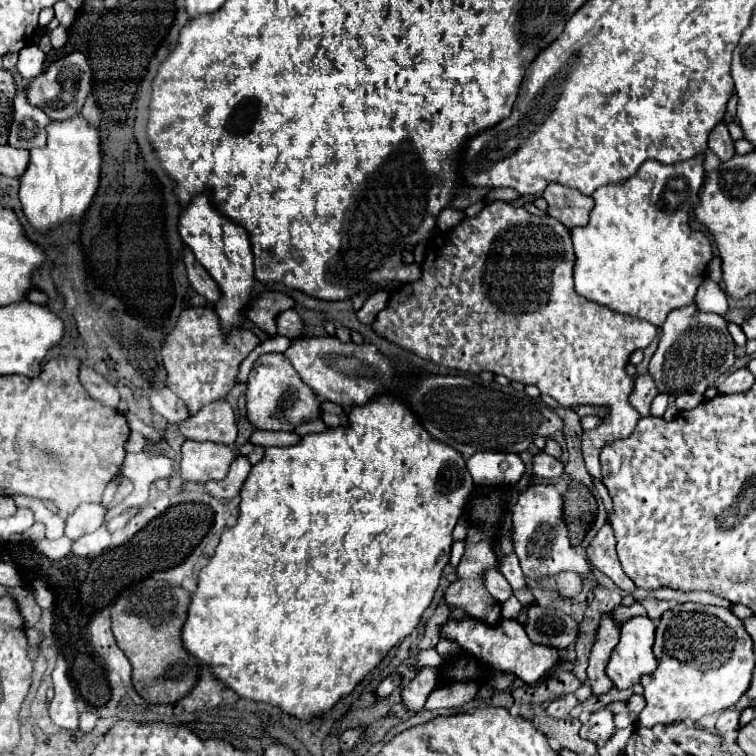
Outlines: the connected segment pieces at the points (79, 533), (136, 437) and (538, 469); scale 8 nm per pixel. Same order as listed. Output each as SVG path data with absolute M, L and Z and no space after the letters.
M80 504L76 512L72 512L66 520L66 536L70 540L78 540L88 532L98 530L106 520L108 508L104 504Z
M131 431L126 442L126 452L144 452L144 448L146 448L146 438L138 432Z
M538 452L532 460L532 466L534 466L534 474L546 480L558 478L564 472L564 462L548 456L546 452Z

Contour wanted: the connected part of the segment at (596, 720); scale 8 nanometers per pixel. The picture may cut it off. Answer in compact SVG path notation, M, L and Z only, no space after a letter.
M604 708L604 710L594 712L590 716L590 720L586 724L582 724L580 736L598 744L598 746L602 746L604 742L608 742L612 738L614 730L616 730L614 728L614 714L608 708Z

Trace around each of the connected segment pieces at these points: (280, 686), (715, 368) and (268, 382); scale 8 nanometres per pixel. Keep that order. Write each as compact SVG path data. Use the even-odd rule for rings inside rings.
M384 392L364 406L346 406L346 416L346 428L332 428L324 434L302 436L302 440L294 446L266 448L264 458L252 466L252 472L240 492L238 522L222 534L214 558L200 570L198 590L192 594L188 618L182 628L184 648L206 664L228 688L244 698L278 706L304 722L330 710L342 696L352 692L354 686L418 626L422 612L432 602L442 570L450 564L452 530L466 510L468 498L474 490L474 482L462 454L454 452L448 444L430 440L430 434L422 428L422 424L418 424L412 408L408 408L402 398Z
M694 304L678 308L668 314L666 322L660 328L658 350L650 360L648 372L654 376L654 382L662 394L680 396L686 392L704 394L722 374L734 364L734 340L726 328L726 320L718 314L698 312Z
M264 354L260 356L248 376L246 390L246 408L248 420L260 430L292 430L296 424L318 418L320 400L318 396L302 382L298 372L292 368L290 360L282 354Z

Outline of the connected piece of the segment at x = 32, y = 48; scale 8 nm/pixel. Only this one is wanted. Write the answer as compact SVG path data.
M28 44L26 48L22 48L22 52L18 52L18 72L24 78L36 78L38 74L42 74L44 70L44 52L36 46L36 44Z

